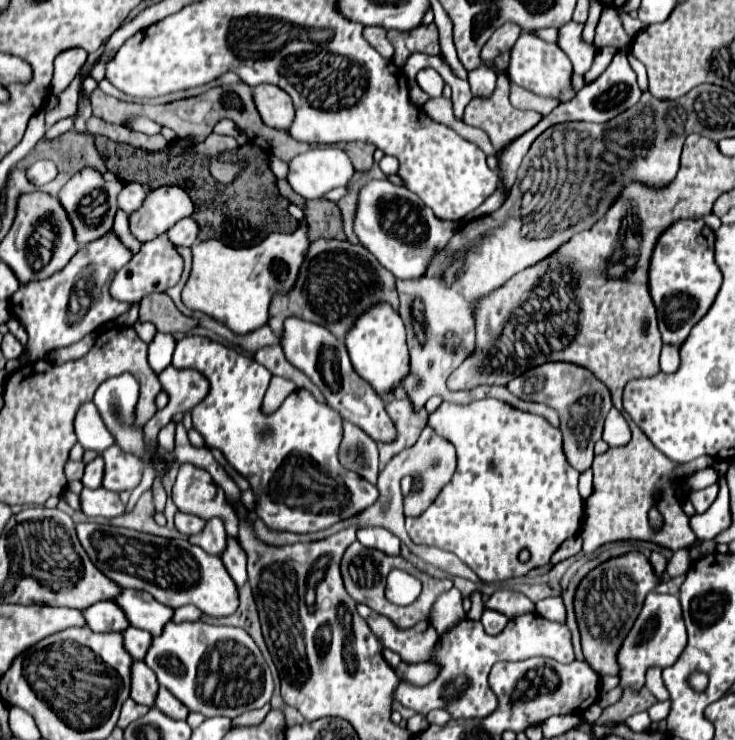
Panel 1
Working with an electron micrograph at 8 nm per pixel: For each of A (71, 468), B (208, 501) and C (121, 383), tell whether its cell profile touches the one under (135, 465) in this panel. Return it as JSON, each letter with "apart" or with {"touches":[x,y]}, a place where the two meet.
{"A":"apart","B":"apart","C":{"touches":[129,451]}}

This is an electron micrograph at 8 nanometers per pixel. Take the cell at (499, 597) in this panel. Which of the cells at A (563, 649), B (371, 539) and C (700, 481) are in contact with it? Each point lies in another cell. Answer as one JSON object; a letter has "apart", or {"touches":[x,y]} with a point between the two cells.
{"A":{"touches":[522,614]},"B":"apart","C":"apart"}

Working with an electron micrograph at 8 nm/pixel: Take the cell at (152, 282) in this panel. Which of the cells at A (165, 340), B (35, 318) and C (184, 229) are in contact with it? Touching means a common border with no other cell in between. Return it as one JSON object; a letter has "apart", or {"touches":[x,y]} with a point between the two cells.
{"A":"apart","B":{"touches":[113,279]},"C":{"touches":[171,240]}}

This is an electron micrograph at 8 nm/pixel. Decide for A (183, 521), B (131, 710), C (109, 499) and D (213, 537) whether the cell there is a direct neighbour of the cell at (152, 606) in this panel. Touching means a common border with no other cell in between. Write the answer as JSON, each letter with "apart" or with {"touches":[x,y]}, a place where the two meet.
{"A":"apart","B":"apart","C":"apart","D":"apart"}

